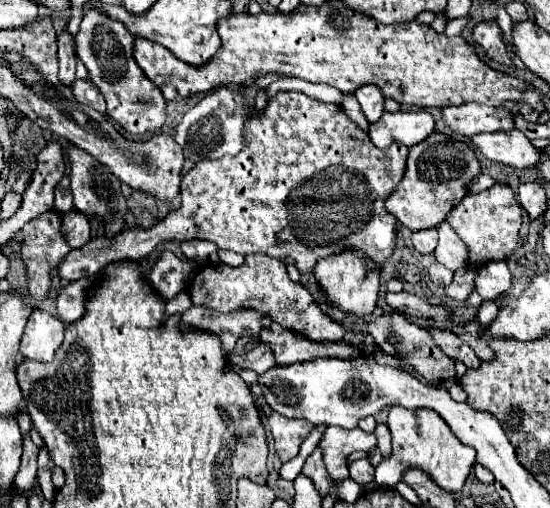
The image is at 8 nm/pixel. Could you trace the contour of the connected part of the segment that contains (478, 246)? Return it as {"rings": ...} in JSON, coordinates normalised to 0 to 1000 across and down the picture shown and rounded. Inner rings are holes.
{"rings":[[[900,362],[896,370],[875,382],[845,386],[813,425],[820,449],[853,488],[853,520],[860,528],[878,524],[893,512],[918,512],[925,496],[940,484],[944,445],[947,445],[947,406],[936,394],[936,382],[918,362]]]}

